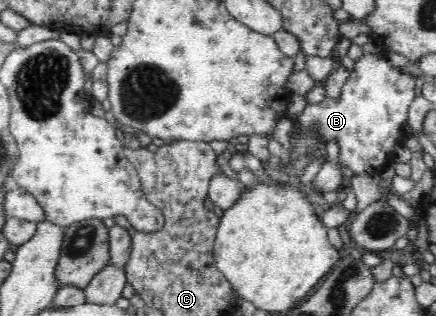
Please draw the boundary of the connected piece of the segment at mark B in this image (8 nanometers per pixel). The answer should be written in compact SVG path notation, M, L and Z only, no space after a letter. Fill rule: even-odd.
M362 54L355 67L339 87L337 97L325 95L319 103L305 105L288 119L294 129L307 131L322 146L337 143L339 159L355 174L379 177L395 160L395 149L407 139L409 105L415 98L415 79L386 58Z

